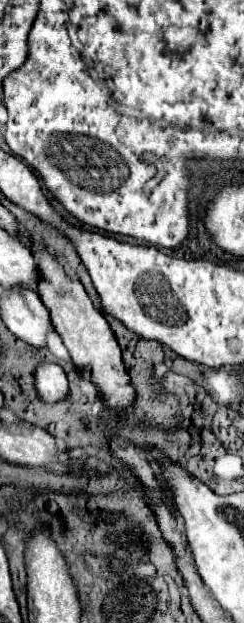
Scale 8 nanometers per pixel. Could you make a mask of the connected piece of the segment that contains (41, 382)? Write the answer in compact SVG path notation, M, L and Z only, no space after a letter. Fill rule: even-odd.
M41 363L35 369L35 391L43 403L59 403L69 395L65 371L57 363Z

